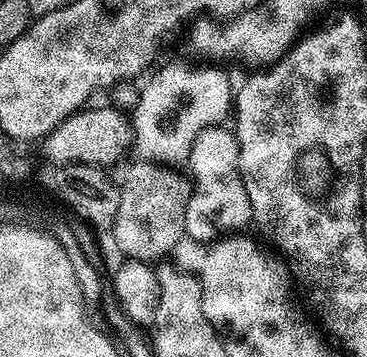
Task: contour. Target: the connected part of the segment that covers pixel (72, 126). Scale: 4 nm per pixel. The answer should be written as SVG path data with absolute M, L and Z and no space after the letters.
M82 107L63 119L44 138L43 149L53 163L82 163L110 167L130 150L133 128L128 116L120 108L89 109Z

